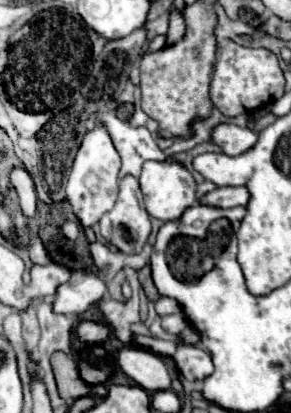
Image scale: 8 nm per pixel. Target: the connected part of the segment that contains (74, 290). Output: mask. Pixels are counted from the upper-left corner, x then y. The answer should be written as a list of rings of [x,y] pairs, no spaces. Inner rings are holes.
[[[74,270],[72,278],[58,288],[54,310],[58,314],[82,314],[104,298],[106,288],[106,282],[98,274]]]

